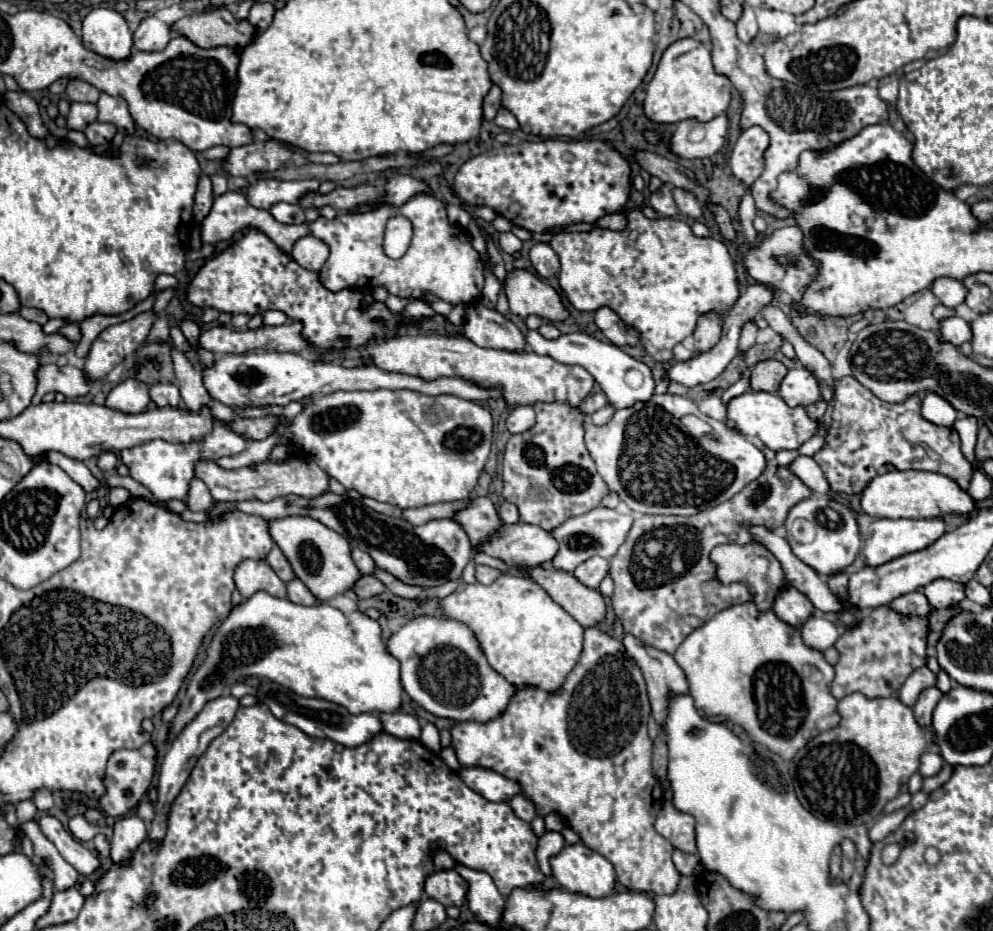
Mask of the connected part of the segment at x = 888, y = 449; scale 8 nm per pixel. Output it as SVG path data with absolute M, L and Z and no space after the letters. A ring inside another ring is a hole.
M845 376L841 380L837 380L837 384L835 384L833 422L831 422L831 428L825 436L825 446L815 454L815 462L821 466L833 494L843 494L843 492L845 494L859 494L859 492L863 492L863 488L867 488L867 484L875 476L881 476L881 474L887 474L893 470L939 472L939 474L945 474L951 480L955 480L963 490L969 488L969 482L973 476L973 468L961 452L961 442L959 442L957 430L955 428L939 428L937 424L923 420L919 394L909 396L903 404L883 402L871 390L863 388L853 376ZM919 442L925 442L935 452L935 456L929 456L927 450Z

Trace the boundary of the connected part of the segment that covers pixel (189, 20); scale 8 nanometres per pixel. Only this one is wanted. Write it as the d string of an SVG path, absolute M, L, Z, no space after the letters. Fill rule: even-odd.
M223 6L183 16L171 28L199 48L213 48L213 46L243 48L255 36L255 28L247 20L237 22L235 16Z

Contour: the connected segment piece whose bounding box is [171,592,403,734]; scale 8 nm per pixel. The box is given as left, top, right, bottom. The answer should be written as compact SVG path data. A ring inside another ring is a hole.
M255 592L255 596L233 606L215 630L207 658L191 676L187 696L171 722L173 734L179 734L207 702L249 676L267 678L301 696L335 702L351 714L395 712L403 694L399 662L385 650L381 626L375 620L361 612L345 616L329 604L303 606L267 592Z

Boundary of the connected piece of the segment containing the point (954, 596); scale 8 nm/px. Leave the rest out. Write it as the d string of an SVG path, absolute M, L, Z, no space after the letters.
M941 578L941 580L927 584L923 588L923 594L927 596L927 600L933 608L951 608L965 598L965 588L963 588L963 584Z

